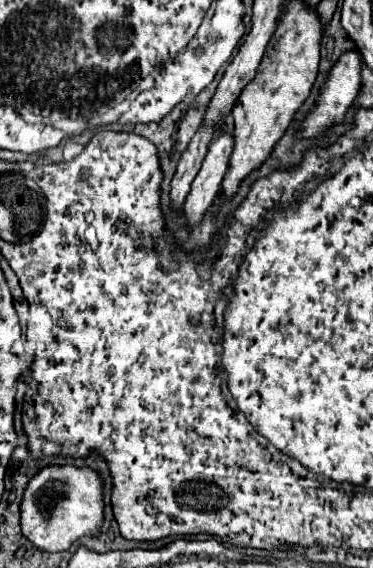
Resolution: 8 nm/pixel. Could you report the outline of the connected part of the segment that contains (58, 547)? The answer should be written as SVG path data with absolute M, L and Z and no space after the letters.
M50 466L38 472L26 492L22 502L22 534L40 550L62 552L82 536L98 534L104 522L104 502L102 502L102 480L90 468L74 466Z

